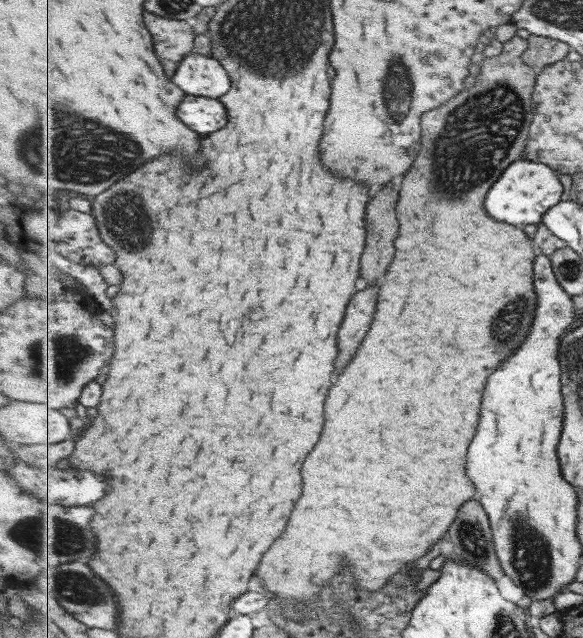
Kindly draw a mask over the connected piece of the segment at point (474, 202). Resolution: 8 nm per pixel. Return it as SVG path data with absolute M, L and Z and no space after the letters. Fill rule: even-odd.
M515 35L503 45L500 55L484 58L480 62L481 75L473 79L465 91L459 92L455 98L451 98L449 102L445 103L445 106L429 110L425 114L423 148L415 160L413 168L409 170L409 176L405 178L405 184L401 190L401 202L397 206L397 214L401 216L401 236L397 238L397 258L393 262L393 268L389 268L387 280L383 280L383 286L381 286L381 304L377 308L377 320L375 320L373 328L369 330L365 344L361 344L357 356L349 362L345 372L339 376L337 384L333 386L333 392L329 392L329 404L325 410L327 412L325 436L321 438L321 444L317 444L317 452L313 452L313 456L309 456L309 460L305 462L305 496L301 498L301 506L299 506L301 510L297 508L297 512L293 512L293 520L289 522L289 528L281 536L279 546L275 544L269 550L269 556L265 556L265 560L261 562L261 568L257 570L257 576L263 580L263 586L269 593L280 598L280 606L283 608L284 615L293 621L307 622L305 620L305 604L321 598L323 588L327 584L331 584L331 580L341 572L343 562L347 562L351 566L353 578L359 588L369 590L369 592L385 590L391 579L405 571L407 566L411 566L419 558L423 558L423 555L427 554L437 540L447 536L451 524L456 523L459 508L467 500L471 500L475 494L475 484L467 476L467 450L477 434L477 426L481 420L483 394L485 394L489 376L527 338L529 328L535 318L535 308L539 302L534 284L536 257L533 244L531 244L532 238L525 234L523 227L513 226L507 222L497 222L497 220L489 218L485 212L485 206L483 206L485 196L491 190L491 186L503 176L503 172L515 160L525 156L523 152L526 151L526 142L530 135L535 112L533 95L536 91L540 71L536 66L529 66L524 61L524 53L529 49L529 46L528 39Z

